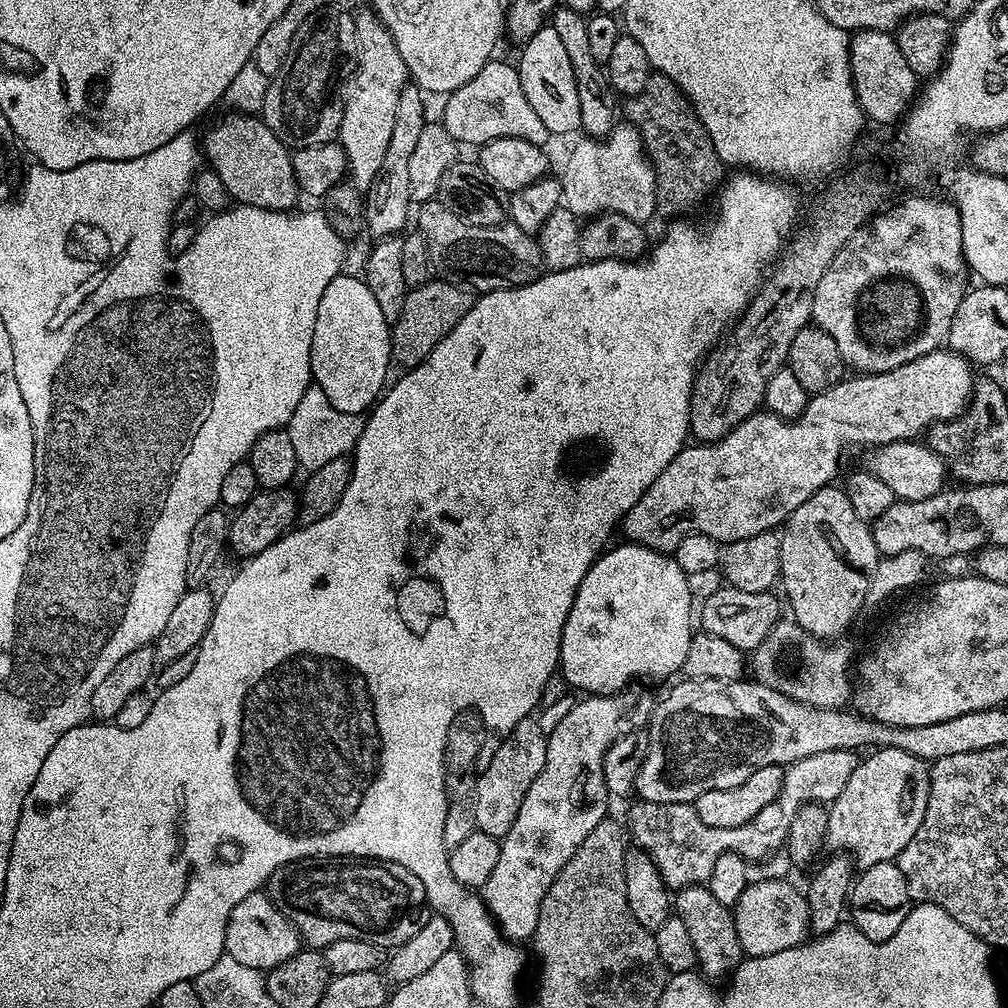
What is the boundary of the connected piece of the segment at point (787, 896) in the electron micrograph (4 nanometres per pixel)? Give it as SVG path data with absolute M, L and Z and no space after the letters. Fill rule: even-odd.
M791 879L753 880L742 890L742 898L734 906L732 918L740 951L745 957L778 954L782 950L797 948L809 939L810 910L808 898L791 884Z

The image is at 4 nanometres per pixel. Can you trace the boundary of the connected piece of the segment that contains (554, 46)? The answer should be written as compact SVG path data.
M545 26L523 41L518 59L522 90L526 90L526 98L530 106L534 106L538 118L546 125L546 130L553 137L568 136L571 132L579 133L580 107L578 106L578 86L574 82L574 70L570 67L570 57L562 46L562 38L558 38L558 30Z

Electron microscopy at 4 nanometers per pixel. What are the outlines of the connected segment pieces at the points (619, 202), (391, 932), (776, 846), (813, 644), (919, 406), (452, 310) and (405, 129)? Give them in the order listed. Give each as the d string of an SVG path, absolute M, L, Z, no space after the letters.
M620 122L603 138L583 138L572 148L568 161L564 164L564 176L559 177L564 191L563 207L569 208L575 216L591 218L602 212L617 212L634 222L644 224L656 211L656 171L644 151L644 143L640 131L632 124Z
M321 856L319 860L296 860L277 868L266 885L266 894L282 910L284 917L300 931L301 941L309 949L323 950L330 942L342 942L342 938L362 938L362 942L374 942L391 950L410 942L424 925L430 909L422 882L406 866L398 866L389 860L349 858L347 856Z
M822 750L822 754L810 754L810 758L795 760L784 768L784 781L778 798L770 802L770 806L758 810L758 814L742 826L706 826L706 822L698 818L695 803L659 804L637 799L636 805L628 812L626 828L631 843L633 840L636 843L633 845L646 853L654 866L658 866L669 889L704 884L710 878L710 870L714 870L714 862L722 858L722 854L733 852L749 862L759 862L781 851L785 847L788 827L799 808L810 802L831 805L838 794L842 794L846 782L850 782L850 774L854 774L857 763L858 756L853 750Z
M781 618L776 621L776 625L772 627L772 635L770 639L760 644L750 656L750 672L752 672L759 683L764 684L767 688L778 690L784 696L788 696L792 700L796 700L799 704L808 704L812 708L839 708L843 709L849 703L850 697L854 691L853 681L850 679L850 665L852 660L852 648L848 644L840 644L844 642L825 642L817 640L815 636L805 635L804 641L801 642L798 652L800 654L800 668L804 672L808 672L808 676L804 672L800 672L796 676L796 680L800 684L804 684L808 680L808 689L804 689L802 685L795 684L788 676L780 673L780 651L784 648L784 640L801 639L802 633L799 628L790 626L789 621Z
M937 350L926 354L922 358L914 358L914 362L910 362L906 366L898 366L889 372L877 372L875 374L852 374L844 378L839 384L832 388L826 389L824 392L815 393L809 399L806 410L796 420L783 420L781 416L775 416L774 413L767 410L758 410L750 418L746 418L734 430L730 430L730 434L726 434L715 442L696 442L691 446L686 446L676 455L674 462L670 462L670 466L666 466L666 470L662 470L662 474L658 474L658 478L654 478L654 482L650 486L650 490L646 490L646 494L642 494L642 498L638 498L638 502L634 502L634 506L624 515L622 521L622 532L624 532L629 541L634 544L641 544L655 552L663 552L665 554L675 553L678 542L682 542L682 538L693 536L694 534L702 534L706 538L716 541L717 544L723 546L730 542L738 542L742 538L750 538L754 534L762 534L779 529L784 521L788 519L790 514L794 514L794 510L798 510L798 506L802 506L802 502L806 502L806 498L810 498L818 490L829 487L833 483L832 480L836 476L836 471L840 468L840 459L844 456L847 448L865 448L871 450L881 444L889 444L890 442L898 442L899 440L916 440L923 437L933 424L943 424L946 420L955 420L964 414L968 402L972 398L972 390L974 387L973 365L969 364L964 357L951 350Z
M429 278L426 283L411 289L404 300L402 314L391 325L393 361L397 365L401 364L401 369L404 370L417 368L434 350L434 346L438 346L438 342L442 342L442 338L446 338L450 334L450 330L454 330L454 326L458 326L458 322L462 322L462 318L470 311L473 303L473 293L469 292L468 289L439 278Z
M405 86L402 90L402 98L398 98L398 114L394 118L394 130L390 133L390 146L386 149L386 158L382 161L382 170L376 175L372 187L367 189L364 222L367 231L372 231L376 238L392 238L405 231L408 207L413 207L414 204L410 194L410 157L426 123L423 99L425 100L425 97L415 86Z

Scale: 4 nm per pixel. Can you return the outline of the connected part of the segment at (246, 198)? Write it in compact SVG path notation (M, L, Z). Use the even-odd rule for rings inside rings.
M235 110L227 113L208 133L202 136L202 152L210 163L211 171L222 178L222 186L226 186L229 197L237 205L249 204L255 208L272 208L276 212L292 210L297 207L296 199L301 199L300 187L296 185L294 178L294 166L292 165L292 152L270 130L270 126L256 114L245 114Z

